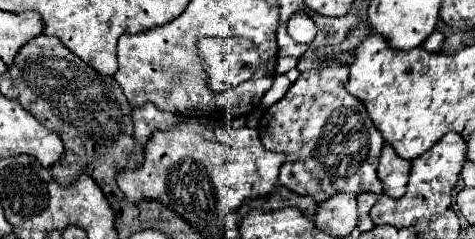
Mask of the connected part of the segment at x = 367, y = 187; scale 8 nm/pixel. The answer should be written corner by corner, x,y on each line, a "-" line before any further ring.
321,65
301,73
287,95
265,109
259,137
265,149
287,155
279,183
297,195
309,195
315,203
335,193
381,193
377,161
385,145
381,133
367,117
365,105
345,91
349,69
345,65

